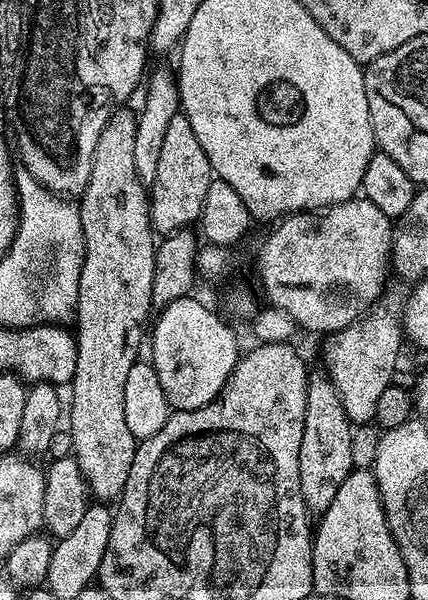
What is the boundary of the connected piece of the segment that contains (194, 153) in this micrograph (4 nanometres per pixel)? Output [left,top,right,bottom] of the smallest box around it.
[148,114,212,238]

